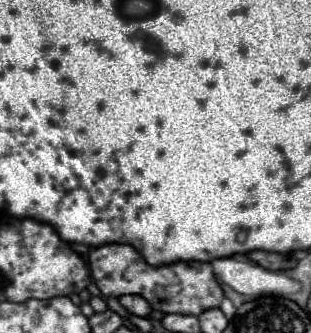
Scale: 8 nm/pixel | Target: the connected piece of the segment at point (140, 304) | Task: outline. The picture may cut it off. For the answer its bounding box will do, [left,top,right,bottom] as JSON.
[119,295,151,317]

